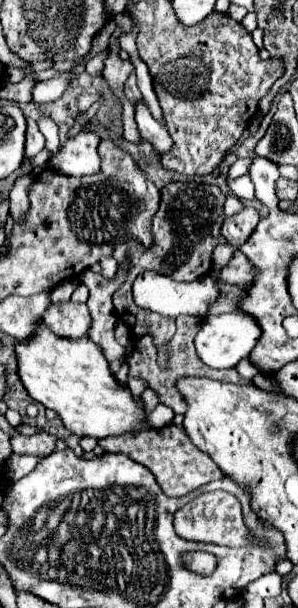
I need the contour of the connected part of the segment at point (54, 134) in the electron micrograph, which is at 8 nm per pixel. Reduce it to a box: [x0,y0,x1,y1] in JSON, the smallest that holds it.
[37,116,61,156]

